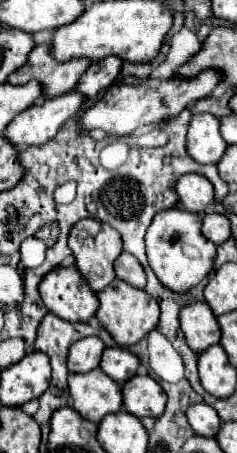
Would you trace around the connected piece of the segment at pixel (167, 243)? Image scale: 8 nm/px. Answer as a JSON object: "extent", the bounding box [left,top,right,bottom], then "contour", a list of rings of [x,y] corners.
{"extent":[146,209,216,293],"contour":[[[168,209],[154,215],[146,233],[146,255],[152,271],[164,287],[176,293],[186,293],[196,287],[212,269],[216,245],[208,241],[202,231],[202,215],[184,209]]]}

